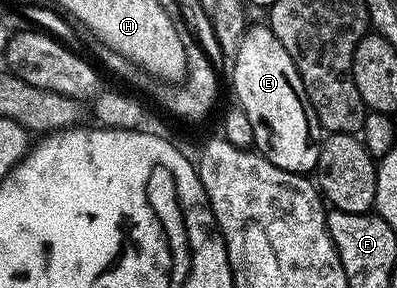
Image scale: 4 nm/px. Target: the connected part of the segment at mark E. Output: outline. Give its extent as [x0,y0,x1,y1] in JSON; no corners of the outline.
[232,26,323,173]

